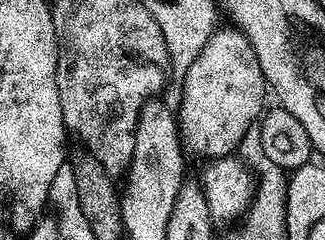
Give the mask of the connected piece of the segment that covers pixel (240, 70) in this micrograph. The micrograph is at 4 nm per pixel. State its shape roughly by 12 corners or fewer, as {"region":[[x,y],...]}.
{"region":[[220,26],[187,67],[179,137],[238,152],[269,95],[249,37]]}

